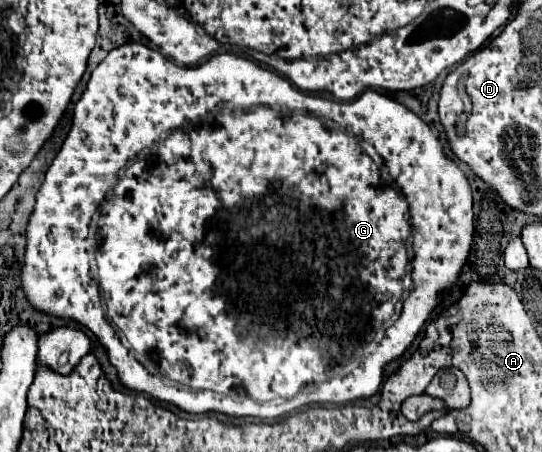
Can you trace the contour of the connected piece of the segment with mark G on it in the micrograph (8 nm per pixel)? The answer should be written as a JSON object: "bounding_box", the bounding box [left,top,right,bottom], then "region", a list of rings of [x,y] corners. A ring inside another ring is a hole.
{"bounding_box":[21,42,473,420],"region":[[[131,42],[131,44],[123,44],[123,46],[119,46],[119,48],[113,48],[113,50],[105,56],[105,60],[93,70],[93,74],[91,74],[91,78],[89,78],[89,82],[87,82],[87,90],[85,90],[83,96],[79,98],[79,102],[75,104],[71,130],[69,130],[67,138],[63,140],[63,146],[61,146],[59,154],[55,156],[53,164],[49,166],[49,170],[47,170],[47,174],[45,174],[45,180],[43,180],[43,184],[41,184],[39,190],[37,190],[35,200],[37,200],[37,204],[35,204],[35,210],[33,210],[33,214],[31,214],[31,218],[29,218],[29,224],[27,224],[27,246],[25,246],[23,266],[21,266],[21,288],[23,288],[23,292],[25,292],[27,302],[29,302],[37,312],[41,312],[41,314],[55,316],[55,318],[63,318],[63,320],[71,320],[71,322],[75,322],[75,324],[79,324],[79,326],[91,330],[91,332],[95,334],[95,338],[99,340],[99,344],[107,350],[109,362],[113,362],[113,366],[117,368],[119,380],[121,380],[121,384],[123,384],[125,388],[135,390],[135,392],[145,392],[145,394],[149,394],[153,400],[173,404],[173,406],[181,408],[181,410],[187,412],[187,414],[219,412],[219,414],[225,414],[225,416],[231,416],[231,418],[251,416],[251,418],[259,418],[259,420],[273,420],[273,418],[285,416],[285,414],[289,414],[289,412],[293,412],[293,410],[299,410],[299,408],[303,408],[303,406],[309,406],[309,404],[321,404],[321,406],[323,406],[323,404],[337,404],[337,406],[341,406],[341,404],[349,404],[349,402],[353,402],[353,400],[371,398],[373,394],[377,394],[377,390],[379,390],[379,386],[381,386],[383,368],[385,368],[391,360],[397,360],[397,358],[411,346],[411,342],[417,338],[421,326],[425,324],[427,316],[439,306],[441,296],[443,296],[443,294],[449,294],[449,292],[457,286],[457,280],[459,280],[459,276],[461,276],[461,270],[463,270],[463,266],[465,266],[467,260],[469,260],[471,242],[473,242],[473,198],[471,198],[471,186],[469,186],[469,182],[467,182],[463,170],[461,170],[453,160],[449,160],[449,158],[443,154],[441,142],[439,142],[437,136],[431,132],[431,128],[427,126],[427,123],[411,112],[409,108],[405,108],[403,104],[399,104],[399,102],[392,97],[386,94],[379,94],[377,90],[369,90],[369,88],[367,88],[367,90],[361,92],[361,96],[357,96],[357,98],[353,98],[353,100],[349,100],[349,102],[325,100],[325,98],[321,98],[321,96],[313,96],[313,94],[305,94],[305,92],[297,90],[287,78],[277,76],[277,74],[271,72],[271,70],[259,68],[257,64],[249,62],[247,58],[241,58],[241,56],[235,56],[235,54],[213,54],[207,62],[203,62],[203,64],[199,64],[199,66],[177,66],[175,62],[171,62],[169,58],[165,58],[163,54],[159,54],[157,50],[151,50],[151,48],[147,48],[147,46],[143,46],[143,44],[137,44],[137,42]],[[215,108],[227,108],[227,110],[213,112]],[[97,206],[99,206],[99,216],[101,216],[101,220],[99,220],[99,234],[98,232],[92,233],[90,230],[93,210],[97,210]],[[409,212],[411,212],[411,220],[413,220],[413,252],[415,252],[415,256],[413,256],[413,272],[411,272],[411,278],[413,278],[411,296],[403,302],[399,320],[397,320],[393,326],[389,326],[389,328],[385,330],[385,338],[383,338],[383,342],[379,344],[379,348],[377,348],[375,352],[371,352],[368,356],[363,356],[361,350],[361,346],[363,346],[363,330],[365,330],[367,326],[371,326],[371,328],[383,328],[383,324],[385,324],[387,320],[393,318],[395,304],[397,304],[397,300],[401,298],[401,292],[403,292],[405,266],[407,266],[407,262],[409,262],[407,248],[405,248],[405,242],[407,242],[407,238],[409,238],[409,234],[411,234]],[[88,239],[97,240],[93,243],[97,244],[97,246],[95,246],[95,264],[97,264],[97,272],[99,272],[97,282],[99,282],[99,288],[101,288],[101,292],[103,292],[103,306],[105,306],[107,318],[111,320],[111,324],[115,326],[115,330],[117,330],[119,334],[123,334],[123,338],[129,342],[133,354],[129,354],[129,350],[123,346],[121,338],[117,338],[117,334],[113,334],[113,326],[109,326],[109,322],[105,322],[105,314],[101,314],[103,308],[101,308],[101,296],[97,294],[97,284],[95,284],[95,282],[91,280],[91,276],[87,274]],[[241,278],[245,278],[245,280],[249,280],[249,282],[247,282],[247,284],[245,284],[245,282],[241,284],[241,282],[239,282]],[[149,372],[161,376],[163,380],[171,380],[171,382],[175,382],[175,384],[181,386],[181,388],[189,388],[189,390],[177,390],[177,386],[167,386],[167,382],[161,382],[161,378],[149,378]]]}

